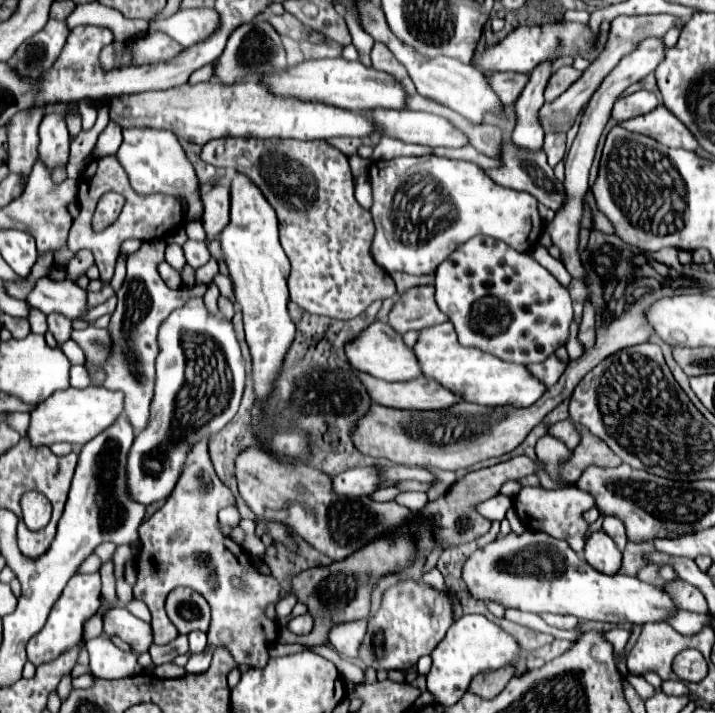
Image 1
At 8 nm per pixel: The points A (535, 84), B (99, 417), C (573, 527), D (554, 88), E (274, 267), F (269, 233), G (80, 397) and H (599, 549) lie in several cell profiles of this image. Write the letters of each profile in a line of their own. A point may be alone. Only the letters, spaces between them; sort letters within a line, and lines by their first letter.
A
B G
C
D
E F
H

